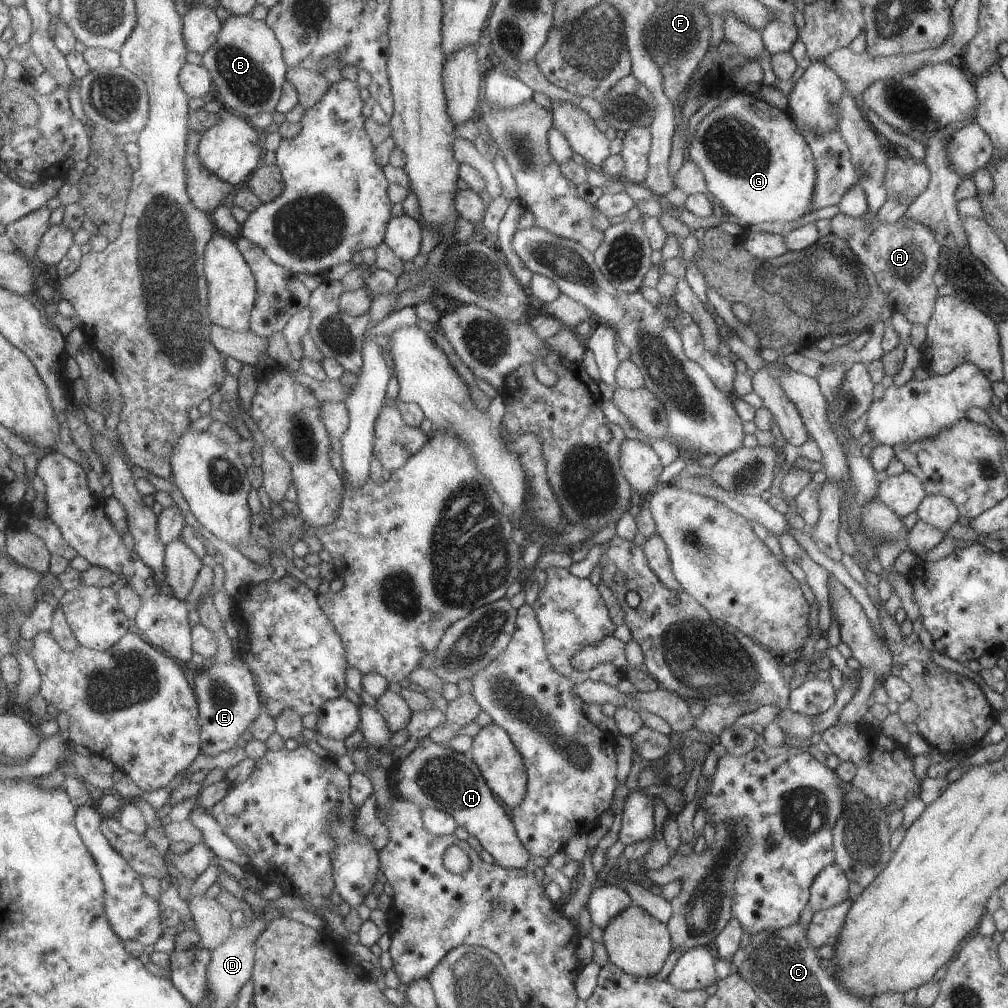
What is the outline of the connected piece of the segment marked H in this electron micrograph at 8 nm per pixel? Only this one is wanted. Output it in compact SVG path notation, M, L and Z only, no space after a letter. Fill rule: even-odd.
M431 737L421 738L416 742L416 747L408 756L406 756L406 758L404 758L403 760L396 760L391 765L391 767L387 771L387 779L392 798L411 801L413 802L413 804L417 804L417 806L420 806L421 810L423 810L423 808L436 808L437 810L442 810L447 814L451 814L451 816L455 817L455 820L457 820L460 826L463 826L463 828L465 828L471 835L479 840L483 848L485 848L486 851L494 857L494 860L497 864L501 864L501 866L505 868L513 869L525 869L531 867L529 860L531 860L532 854L531 852L529 852L528 848L525 848L523 842L521 842L520 835L517 832L514 820L512 819L511 815L507 814L507 806L501 806L499 798L497 798L497 795L492 791L492 788L489 786L488 780L483 776L481 768L479 768L479 765L472 756L466 757L465 754L461 754L461 752L457 752L457 750L449 748L449 746L447 746L445 743L436 743Z

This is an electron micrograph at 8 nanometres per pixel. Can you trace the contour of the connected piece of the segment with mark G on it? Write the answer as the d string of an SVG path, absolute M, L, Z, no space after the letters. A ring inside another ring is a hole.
M736 90L732 98L703 116L685 148L685 158L697 164L708 193L719 201L720 207L748 226L762 222L793 222L810 212L811 192L815 186L811 149L785 110L769 106L755 95Z

